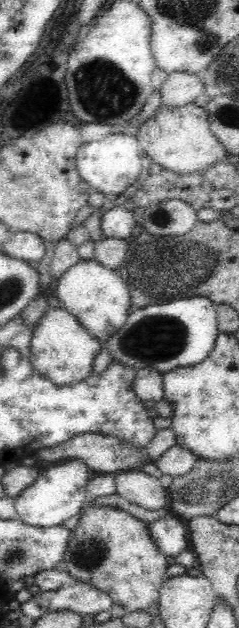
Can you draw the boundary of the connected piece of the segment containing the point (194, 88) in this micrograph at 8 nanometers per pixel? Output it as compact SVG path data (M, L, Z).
M172 72L161 85L160 105L176 109L192 103L204 91L203 81L195 73Z

